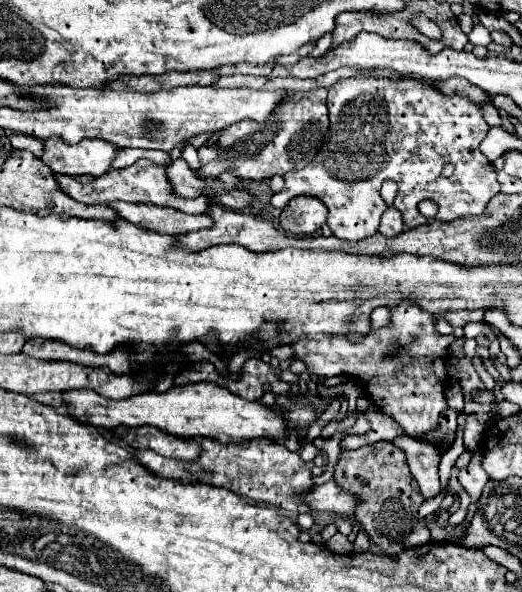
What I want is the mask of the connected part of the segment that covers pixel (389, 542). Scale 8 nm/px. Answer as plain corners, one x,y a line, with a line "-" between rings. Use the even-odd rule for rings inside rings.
377,441
359,449
341,449
333,473
335,483
355,495
355,519
363,525
369,539
387,557
401,553
403,541
413,529
411,515
411,471
407,467
405,453
389,441

